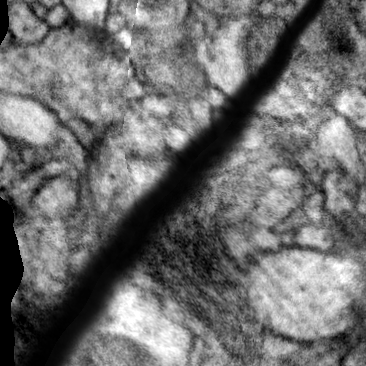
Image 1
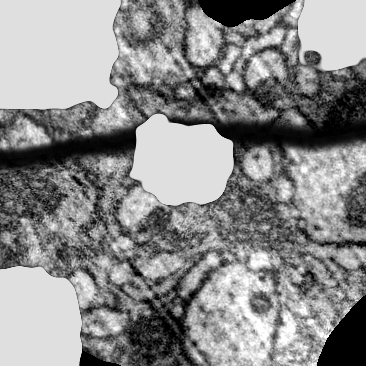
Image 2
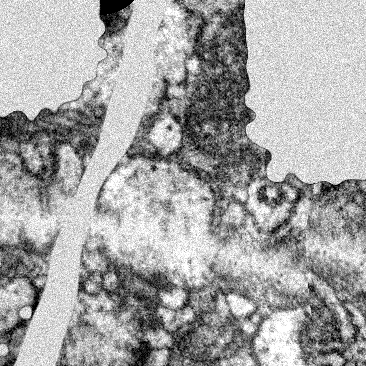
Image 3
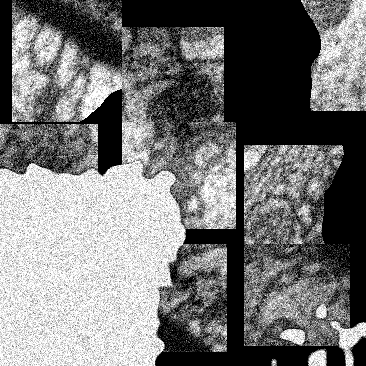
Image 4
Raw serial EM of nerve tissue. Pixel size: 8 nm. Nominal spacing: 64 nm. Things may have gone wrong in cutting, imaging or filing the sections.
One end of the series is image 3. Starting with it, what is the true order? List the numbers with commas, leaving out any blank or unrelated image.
3, 4, 1, 2

